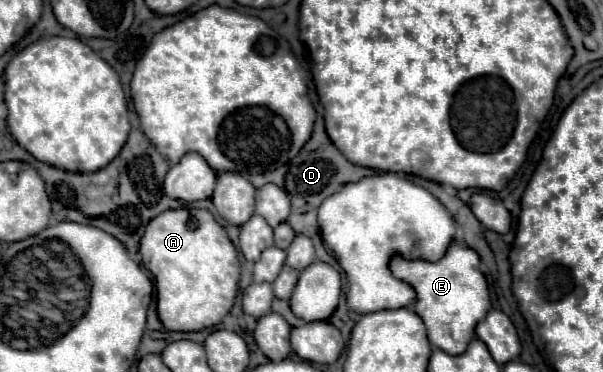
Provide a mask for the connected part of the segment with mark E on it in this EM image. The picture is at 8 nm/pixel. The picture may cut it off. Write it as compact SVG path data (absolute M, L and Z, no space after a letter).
M452 241L448 251L438 261L426 259L406 259L394 255L388 263L392 275L408 283L416 291L416 301L412 309L422 317L428 341L448 355L462 355L468 343L474 339L474 327L482 321L490 307L490 291L480 267L480 257L474 249Z

